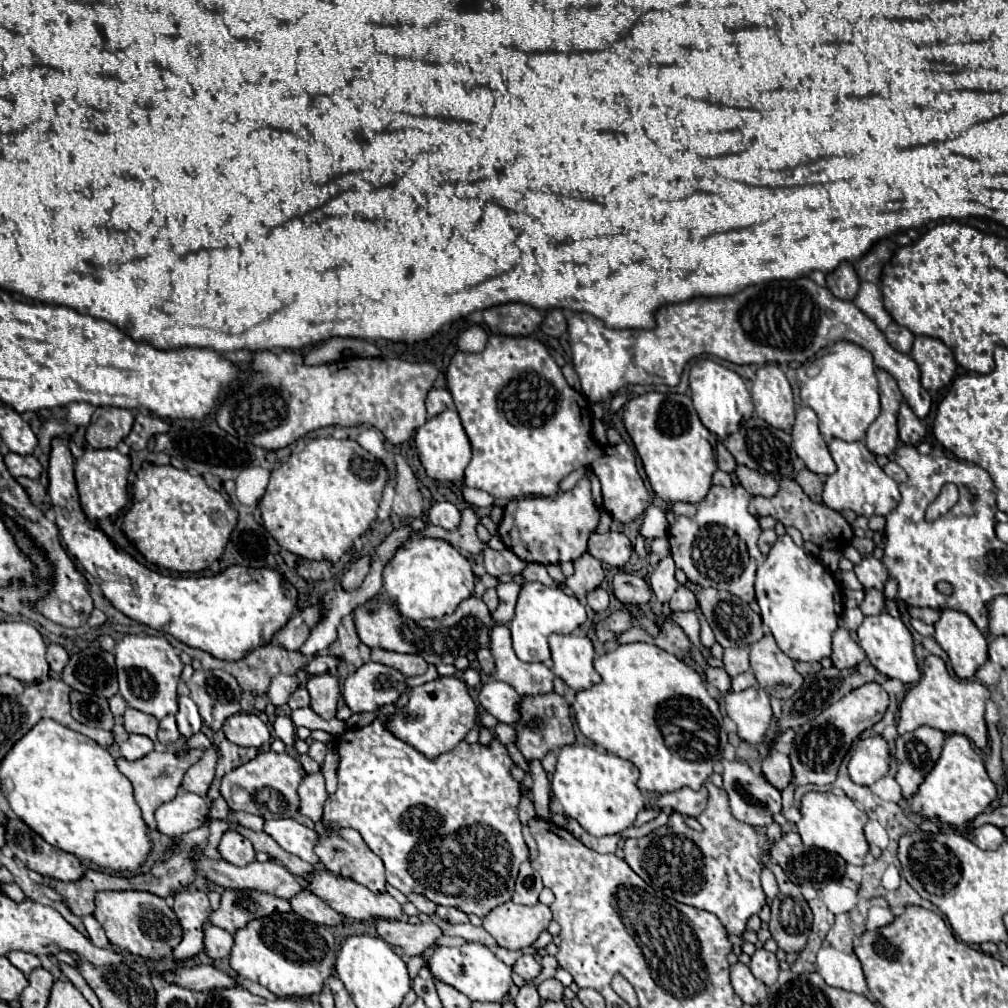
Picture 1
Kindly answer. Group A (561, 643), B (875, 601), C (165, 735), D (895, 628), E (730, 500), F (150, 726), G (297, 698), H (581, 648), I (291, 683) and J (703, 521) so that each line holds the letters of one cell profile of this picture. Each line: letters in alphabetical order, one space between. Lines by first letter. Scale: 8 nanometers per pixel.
A H
B
C
D
E J
F
G
I

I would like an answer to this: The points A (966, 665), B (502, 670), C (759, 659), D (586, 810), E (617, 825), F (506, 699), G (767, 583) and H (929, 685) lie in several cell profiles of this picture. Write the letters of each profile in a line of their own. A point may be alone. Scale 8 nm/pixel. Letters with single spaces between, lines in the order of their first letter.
A
B
C
D E
F
G
H

